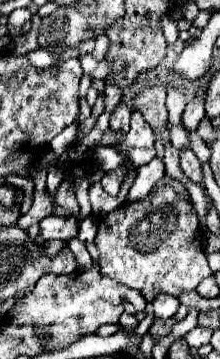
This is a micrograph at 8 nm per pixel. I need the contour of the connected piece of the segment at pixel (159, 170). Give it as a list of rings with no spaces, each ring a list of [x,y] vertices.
[[[155,156],[147,166],[141,166],[141,168],[125,166],[125,168],[127,168],[125,178],[129,178],[129,174],[135,172],[133,184],[131,184],[129,194],[127,194],[127,202],[145,198],[145,196],[149,194],[149,190],[165,176],[165,162],[163,162],[163,158],[159,158],[159,156]]]

